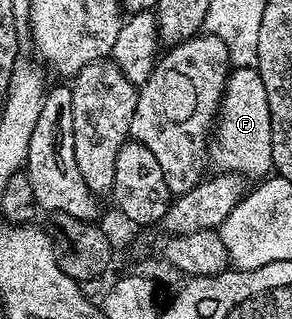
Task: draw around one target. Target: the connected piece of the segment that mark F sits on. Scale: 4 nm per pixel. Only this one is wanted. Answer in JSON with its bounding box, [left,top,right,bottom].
[207,68,273,181]

